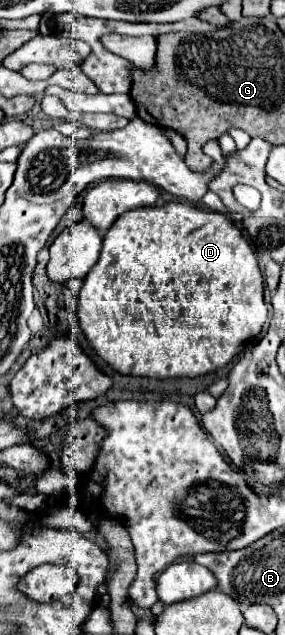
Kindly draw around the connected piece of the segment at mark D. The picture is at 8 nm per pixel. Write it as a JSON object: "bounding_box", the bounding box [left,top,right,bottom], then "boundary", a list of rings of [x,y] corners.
{"bounding_box":[47,201,267,379],"boundary":[[[185,201],[123,213],[107,231],[103,249],[101,233],[89,221],[77,221],[53,241],[49,255],[47,275],[55,283],[67,283],[73,277],[83,279],[95,265],[85,277],[79,295],[79,323],[95,353],[123,375],[171,379],[211,373],[231,363],[231,359],[261,333],[267,319],[263,275],[239,227],[223,213],[199,209]]]}

